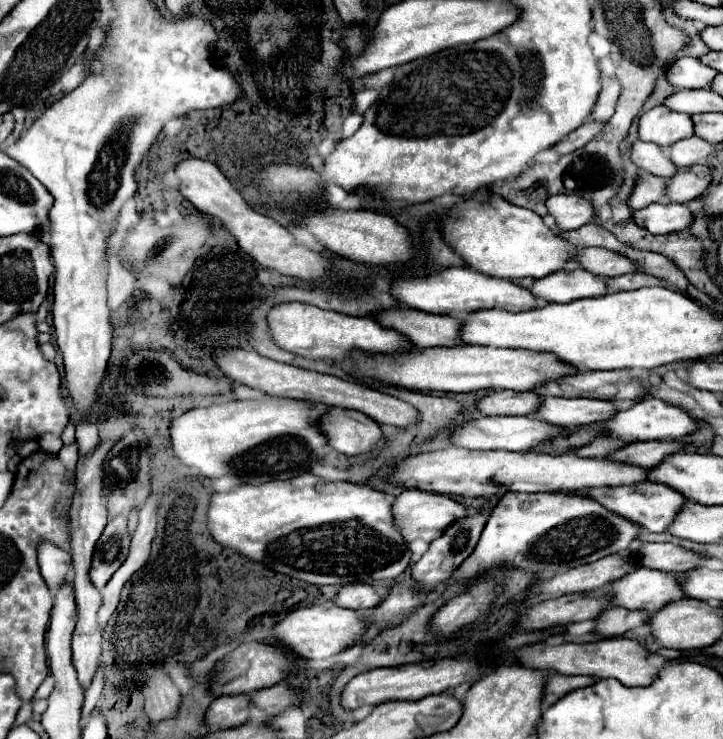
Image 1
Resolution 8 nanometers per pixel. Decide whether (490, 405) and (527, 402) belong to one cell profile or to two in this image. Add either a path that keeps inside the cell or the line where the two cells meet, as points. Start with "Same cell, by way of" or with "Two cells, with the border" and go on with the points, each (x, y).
Same cell, by way of (510, 401)

